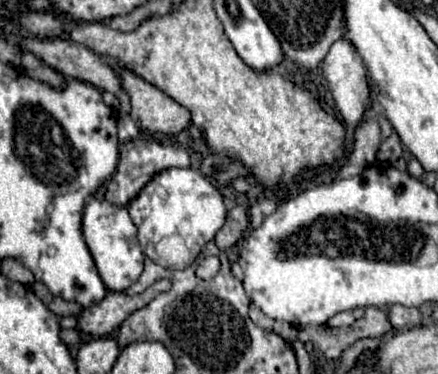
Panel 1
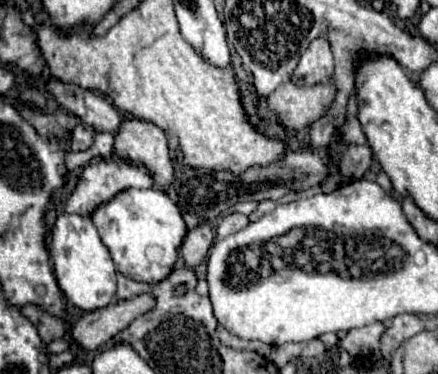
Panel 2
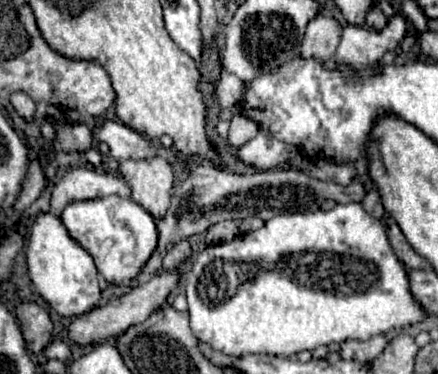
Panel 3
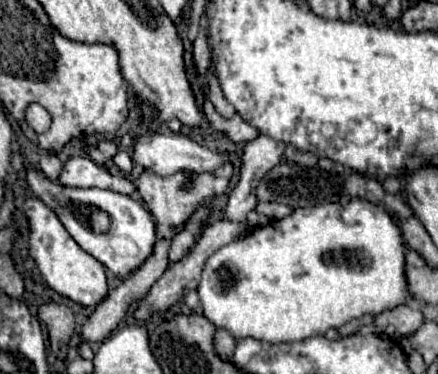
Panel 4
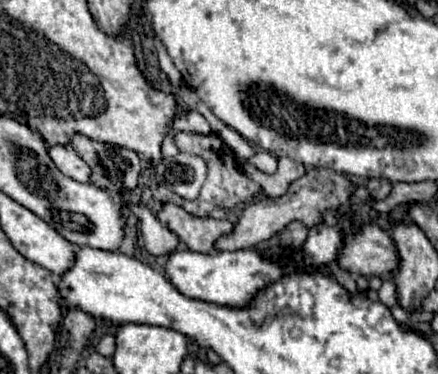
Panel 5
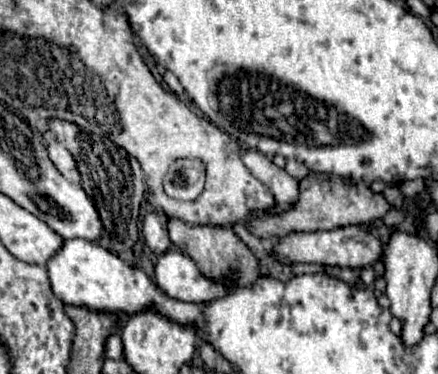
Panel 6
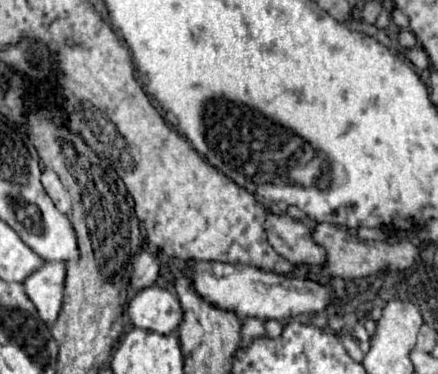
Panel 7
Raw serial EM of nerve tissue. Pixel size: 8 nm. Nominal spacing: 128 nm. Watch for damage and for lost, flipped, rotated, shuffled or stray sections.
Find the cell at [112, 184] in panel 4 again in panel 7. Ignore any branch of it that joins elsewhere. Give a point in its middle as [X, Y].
[55, 189]

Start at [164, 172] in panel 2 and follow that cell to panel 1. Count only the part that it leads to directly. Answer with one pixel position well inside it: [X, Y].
[153, 111]

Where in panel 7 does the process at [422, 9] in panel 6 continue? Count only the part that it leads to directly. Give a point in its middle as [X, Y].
[418, 58]

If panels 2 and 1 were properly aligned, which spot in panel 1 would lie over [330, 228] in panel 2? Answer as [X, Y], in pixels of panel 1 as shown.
[355, 214]

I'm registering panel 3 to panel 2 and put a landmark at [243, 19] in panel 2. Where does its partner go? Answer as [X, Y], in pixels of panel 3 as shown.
[238, 31]

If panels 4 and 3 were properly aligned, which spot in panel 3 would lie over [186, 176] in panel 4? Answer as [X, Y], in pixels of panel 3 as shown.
[175, 186]

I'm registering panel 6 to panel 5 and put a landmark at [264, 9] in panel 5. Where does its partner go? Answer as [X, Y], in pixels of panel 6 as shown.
[264, 8]

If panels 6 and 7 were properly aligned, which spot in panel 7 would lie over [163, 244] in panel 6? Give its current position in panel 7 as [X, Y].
[153, 277]

